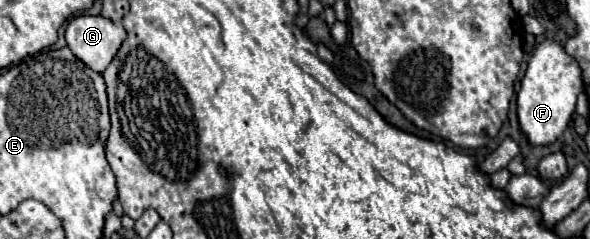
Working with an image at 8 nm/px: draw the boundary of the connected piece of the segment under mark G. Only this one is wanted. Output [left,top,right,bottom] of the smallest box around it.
[66,16,124,72]

